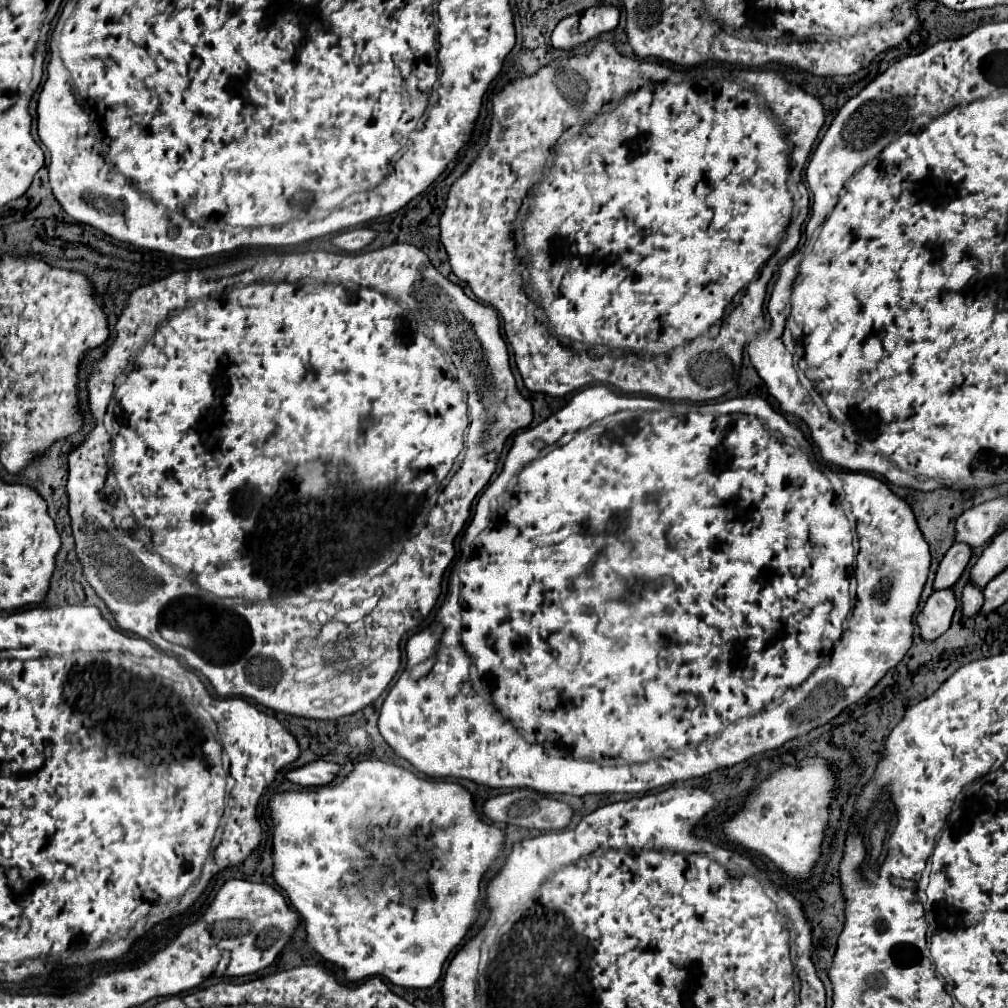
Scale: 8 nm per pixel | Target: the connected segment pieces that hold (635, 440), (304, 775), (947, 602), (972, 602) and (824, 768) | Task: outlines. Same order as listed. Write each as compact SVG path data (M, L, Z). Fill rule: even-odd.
M592 385L592 387L586 387L586 389L584 389L584 391L580 391L580 393L576 393L576 395L574 395L574 397L572 397L572 399L570 399L570 403L568 403L568 405L566 405L566 407L562 407L562 409L560 409L560 411L558 411L558 413L554 413L554 415L550 415L550 417L548 417L548 419L546 419L546 421L542 421L542 423L540 423L540 425L536 425L536 427L530 427L530 429L524 429L524 431L522 431L522 433L518 433L518 435L516 435L516 437L514 437L514 443L512 443L512 449L510 449L510 451L508 451L508 455L506 455L506 461L504 461L504 469L502 469L502 473L500 473L500 475L498 475L498 477L496 477L496 479L494 479L494 483L492 483L492 485L490 485L490 487L488 487L488 489L486 489L486 491L484 491L484 493L482 493L482 497L480 497L480 499L478 499L478 505L476 505L476 511L474 511L474 517L472 517L472 521L470 521L470 525L468 525L468 529L466 529L466 531L464 531L464 533L463 533L463 535L466 535L466 537L468 537L468 535L470 535L470 537L472 537L472 535L476 535L476 539L474 539L474 543L472 543L472 555L470 555L470 559L468 559L468 561L464 561L464 563L460 563L460 575L458 575L458 577L460 577L460 599L458 599L458 603L460 603L460 623L462 623L462 625L460 625L460 623L458 623L458 603L456 603L456 595L458 595L458 593L456 593L456 587L454 587L454 585L452 585L452 583L454 583L454 581L450 581L450 589L448 589L448 599L446 599L446 601L444 601L444 605L442 605L442 607L440 607L440 611L438 611L438 613L436 613L436 619L434 619L434 623L432 623L432 625L430 625L430 627L426 627L426 629L424 629L424 631L418 631L418 633L414 633L414 635L412 635L412 637L410 637L410 639L408 639L408 643L406 643L406 657L408 657L408 663L406 663L406 669L404 669L404 673L402 673L402 675L400 675L400 679L398 679L398 681L396 681L396 685L394 685L394 687L392 687L392 689L390 689L390 693L388 693L388 697L386 697L386 699L384 699L384 707L382 707L382 709L380 709L380 711L382 711L382 721L380 721L380 719L378 719L378 729L380 729L380 733L382 733L382 737L384 737L384 741L386 741L386 743L388 743L388 745L390 745L390 747L392 747L392 749L394 749L394 753L396 753L396 755L398 755L398 757L402 757L402 759L406 759L406 761L408 761L408 763L412 763L412 765L414 765L414 767L416 767L416 769L418 769L418 771L420 771L420 773L424 773L424 775L428 775L428 777L454 777L454 779L470 779L470 781L474 781L474 783L478 783L478 785L486 785L486 787L494 787L494 789L522 789L522 787L526 787L526 789L532 789L532 791L538 791L538 793L546 793L546 795L554 795L554 794L556 794L556 795L588 795L588 793L646 793L646 791L652 791L652 789L658 789L658 787L662 787L662 785L668 785L668 783L676 783L676 781L686 781L686 779L694 779L694 777L702 777L702 775L706 775L706 773L712 773L712 771L716 771L716 769L722 769L722 767L732 767L732 765L736 765L736 763L742 763L742 761L746 761L746 759L750 759L750 757L754 757L754 755L760 755L760 753L766 753L766 751L774 751L774 749L778 749L778 747L782 747L782 745L784 745L784 743L786 743L786 741L790 741L790 739L794 739L794 737L800 737L800 735L806 735L806 733L810 733L810 731L814 731L814 729L816 729L816 727L820 727L820 725L826 725L826 723L828 723L828 721L832 721L832 719L834 719L834 717L836 717L836 715L838 715L838 713L842 713L842 711L844 711L844 709L846 709L846 707L848 707L848 705L852 705L852 703L856 703L856 701L860 701L860 699L862 699L862 697L864 697L864 695L866 695L866 693L868 693L868 691L870 691L870 689L872 689L872 687L874 687L874 685L876 685L876 683L878 683L878 681L880 681L880 679L882 679L882 677L884 677L884 675L886 675L886 673L888 673L888 671L890 671L890 669L892 669L892 667L896 667L896 665L898 665L898 663L900 663L900 661L902 661L902 657L904 657L904 655L906 655L906 651L908 651L908 649L910 649L910 645L912 645L912 633L914 633L914 623L912 623L912 619L914 619L914 611L916 611L916 609L918 609L918 601L920 601L920 593L922 593L922 587L924 587L924 583L926 583L926 579L928 579L928 569L930 569L930 553L928 553L928 543L926 543L926 541L924 541L924 537L922 537L922 533L920 533L920 529L918 529L918 525L916 525L916 519L914 519L914 513L912 513L912 509L910 509L910 507L908 507L908 503L906 503L906 501L904 501L904 499L900 499L900 497L898 497L898 495L894 495L894 493L892 493L892 491L890 491L890 489L888 489L888 487L886 487L886 483L884 483L884 481L880 481L880 479L878 479L878 477L872 477L872 475L871 475L871 474L869 474L869 473L864 473L864 472L858 472L858 471L856 471L856 472L854 472L854 471L844 471L844 473L840 473L840 477L842 477L842 481L844 481L844 494L843 494L843 495L842 495L842 496L840 496L840 497L836 497L836 493L834 493L834 491L832 491L832 485L830 485L830 481L829 481L829 479L826 479L826 475L824 475L824 473L822 473L822 471L820 471L820 469L816 469L816 467L814 467L814 465L812 465L812 463L814 463L814 462L815 462L815 456L814 456L814 454L813 454L813 453L812 453L812 452L811 452L811 451L808 451L808 449L811 449L811 445L808 445L808 441L806 441L806 439L804 439L804 435L802 435L802 433L800 433L800 431L798 431L798 429L796 429L796 427L794 427L794 425L792 425L792 423L788 423L788 421L786 421L786 417L784 417L784 415L782 415L782 413L778 413L778 411L776 411L776 409L774 409L774 407L772 407L772 405L770 405L770 403L768 403L768 401L766 401L766 399L762 399L762 397L738 397L738 399L728 399L728 401L720 401L720 403L708 403L708 404L702 404L702 405L700 405L700 406L698 406L698 407L697 407L697 408L695 408L695 409L693 409L693 410L692 410L692 411L690 411L690 413L686 413L686 415L676 415L676 413L674 413L674 411L672 411L672 409L654 409L654 405L660 405L660 407L664 407L664 401L660 401L660 399L654 399L654 397L638 397L638 395L630 395L630 397L628 397L628 395L620 395L620 393L614 393L614 391L612 391L612 389L610 389L610 387L606 387L606 385ZM624 409L640 409L640 411L644 411L644 413L642 413L642 415L638 415L638 417L630 417L630 419L616 419L616 417L612 417L612 419L610 419L610 417L608 417L608 415L614 415L614 413L618 413L618 411L624 411ZM566 433L578 433L578 435L570 435L570 437L572 437L572 439L570 439L570 441L568 441L568 443L562 443L562 439L560 439L560 437L564 437L564 435L566 435ZM540 441L542 441L542 443L544 443L544 445L552 445L552 443L554 443L554 447L552 447L552 451L550 451L550 453L548 453L548 455L544 455L544 457L540 457L540 455L538 455L538 443L540 443ZM712 495L716 495L716 497L728 497L728 495L734 495L734 507L730 507L730 505L712 505ZM843 500L844 500L844 501L847 501L847 502L849 502L849 503L852 503L852 507L851 507L851 506L850 506L850 509L849 509L849 510L850 510L850 512L849 512L849 513L846 513L846 511L847 511L847 510L848 510L848 509L847 509L847 508L844 508L844 507L842 507L842 505L840 505L840 503L841 503L841 501L842 501L842 502L843 502ZM857 554L858 554L858 567L856 567L856 578L855 578L855 579L856 579L856 581L858 581L858 589L856 589L856 605L854 605L854 603L855 603L855 598L853 598L853 597L852 597L852 595L851 595L851 593L850 593L850 580L851 580L851 578L852 578L852 577L855 577L855 573L854 573L854 570L855 570L855 566L856 566L856 557L857 557ZM780 619L782 619L782 623L786 623L786 625L794 625L794 623L796 623L796 629L770 629L770 625L776 625L776 623L780 623ZM426 659L434 659L434 665L432 665L432 669L430 669L430 671L428 671L428 673L424 673L424 675L422 675L422 677L418 677L418 679L416 679L416 677L414 677L414 675L412 675L412 673L410 673L410 671L412 671L412 667L416 667L416 665L418 665L418 663L422 663L422 661L426 661ZM470 663L474 663L474 665L476 665L476 669L478 669L478 673L480 673L480 677L482 677L482 681L484 681L484 683L486 683L486 685L488 685L488 687L492 687L492 703L494 703L494 707L496 707L496 709L498 709L498 711L500 711L500 713L496 713L496 709L494 709L494 707L490 707L490 701L486 701L486 699L482 699L482 697L476 697L476 693L474 693L474 689L472 689L472 683L470 683ZM730 725L734 725L734 731L728 731L728 727L730 727ZM518 729L522 729L522 731L526 731L526 733L534 733L534 735L536 735L536 743L528 743L528 741L526 741L526 739L524 739L524 737L522 737L522 735L520 735L520 733L518 733ZM546 743L554 743L554 745L558 745L558 746L557 746L557 749L558 749L558 751L560 751L560 750L561 750L561 748L562 748L562 750L561 750L561 752L562 752L562 754L561 754L561 755L552 755L552 754L549 754L549 755L548 755L548 753L546 753L546 751L544 751L544 745L546 745Z
M314 761L314 763L308 763L300 769L290 771L286 777L292 783L302 785L302 787L324 787L336 779L338 771L340 771L340 765L336 765L336 763Z
M952 589L934 591L926 601L922 613L918 615L918 629L920 637L926 641L938 639L942 633L948 631L952 615L956 609L956 599Z
M966 585L964 591L962 591L962 615L964 617L974 617L980 611L982 603L984 603L982 591L978 587Z
M820 757L804 759L800 767L784 767L760 783L758 795L748 797L744 809L724 825L726 837L746 849L764 853L782 871L806 879L820 855L820 843L828 823L828 795L834 773Z

